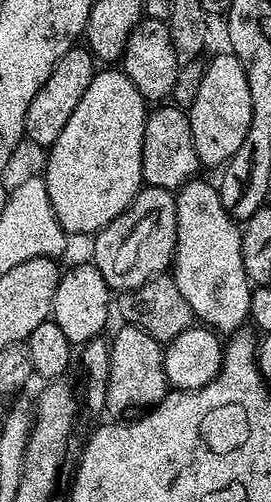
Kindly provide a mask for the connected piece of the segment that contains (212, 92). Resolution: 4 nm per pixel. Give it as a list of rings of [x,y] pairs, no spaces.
[[[232,50],[224,51],[207,60],[199,92],[188,110],[197,163],[204,167],[206,164],[209,168],[218,167],[217,169],[228,164],[239,146],[243,146],[243,138],[247,138],[247,130],[251,130],[253,117],[247,70],[243,70],[243,62]]]

